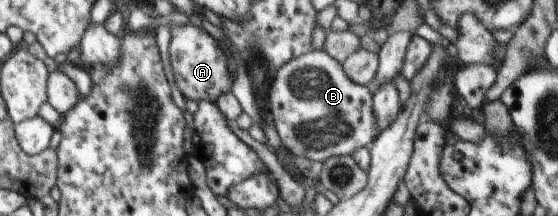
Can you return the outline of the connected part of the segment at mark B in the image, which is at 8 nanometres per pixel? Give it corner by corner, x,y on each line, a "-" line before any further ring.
322,50
312,51
291,59
276,70
269,87
267,105
270,117
282,143
294,156
308,157
324,163
334,156
348,156
355,149
367,147
378,137
372,107
372,91
365,85
352,81
342,64

